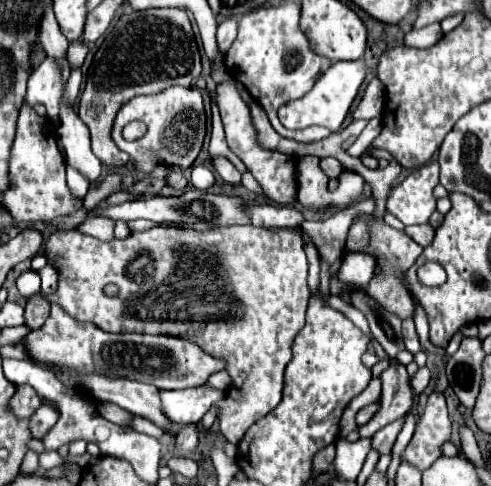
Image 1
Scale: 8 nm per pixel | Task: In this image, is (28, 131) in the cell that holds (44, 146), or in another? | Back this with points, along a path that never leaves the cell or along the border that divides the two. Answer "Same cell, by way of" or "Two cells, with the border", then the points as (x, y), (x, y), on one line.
Same cell, by way of (33, 139)

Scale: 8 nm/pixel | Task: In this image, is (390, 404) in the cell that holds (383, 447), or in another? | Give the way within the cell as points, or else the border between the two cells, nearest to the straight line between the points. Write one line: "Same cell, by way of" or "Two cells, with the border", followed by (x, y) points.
Two cells, with the border (372, 437), (377, 431), (389, 425), (389, 423), (405, 416)

